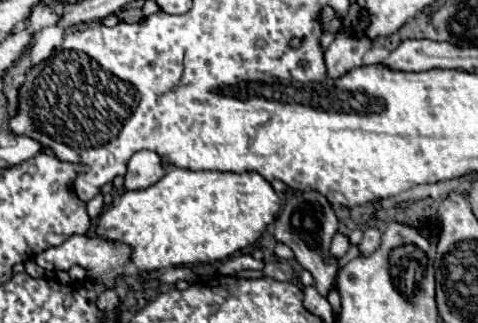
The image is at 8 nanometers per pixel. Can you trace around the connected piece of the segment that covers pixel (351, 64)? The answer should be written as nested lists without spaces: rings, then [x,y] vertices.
[[[336,36],[336,40],[324,52],[326,76],[340,78],[354,68],[362,66],[362,56],[372,48],[370,40],[354,40],[352,36]]]

